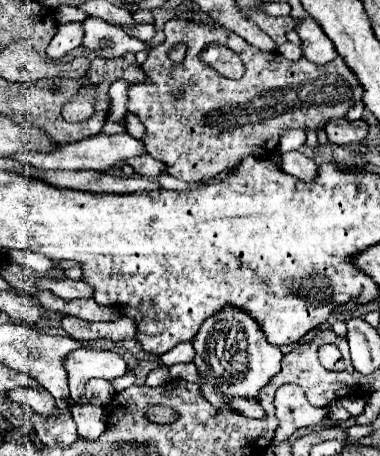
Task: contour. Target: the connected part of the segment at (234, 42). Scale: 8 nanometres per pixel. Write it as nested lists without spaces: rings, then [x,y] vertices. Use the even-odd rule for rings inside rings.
[[[172,18],[164,24],[164,34],[164,42],[150,48],[148,60],[142,66],[148,72],[150,82],[130,86],[128,112],[140,116],[142,124],[146,126],[146,136],[142,138],[142,142],[146,144],[148,154],[156,160],[162,160],[168,166],[170,176],[186,182],[210,180],[218,172],[238,166],[244,156],[270,156],[272,152],[276,152],[280,138],[288,130],[298,128],[318,132],[324,128],[324,124],[328,124],[328,120],[346,116],[354,102],[364,98],[364,88],[360,88],[360,80],[356,80],[356,74],[352,74],[348,64],[344,64],[342,56],[336,56],[324,66],[316,66],[306,58],[290,64],[290,60],[284,60],[278,52],[262,52],[258,48],[252,48],[240,36],[228,32],[226,28],[220,28],[220,24],[198,26],[194,22],[178,18]],[[180,42],[188,46],[188,52],[182,64],[174,64],[168,60],[166,52]],[[212,42],[234,50],[244,60],[246,72],[240,80],[228,80],[198,60],[200,48]]]

